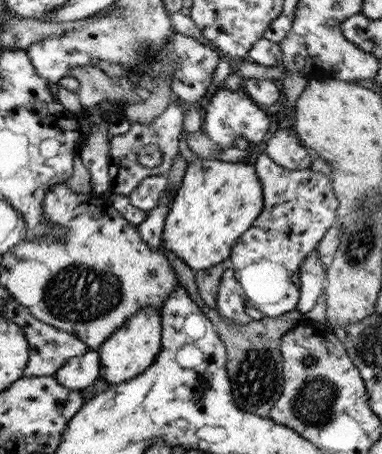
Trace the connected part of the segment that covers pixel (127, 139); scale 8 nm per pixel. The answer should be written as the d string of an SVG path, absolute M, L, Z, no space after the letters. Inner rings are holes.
M181 101L179 104L171 104L167 110L163 112L160 119L156 119L153 123L130 124L127 133L113 137L110 140L110 155L109 155L109 182L113 195L129 195L130 192L139 186L141 180L151 176L166 175L173 166L173 159L180 155L179 133L183 129L183 121L185 116L185 109L192 109L193 102ZM147 145L157 145L157 149L161 149L163 153L163 162L157 168L147 168L141 166L138 161L139 149Z

